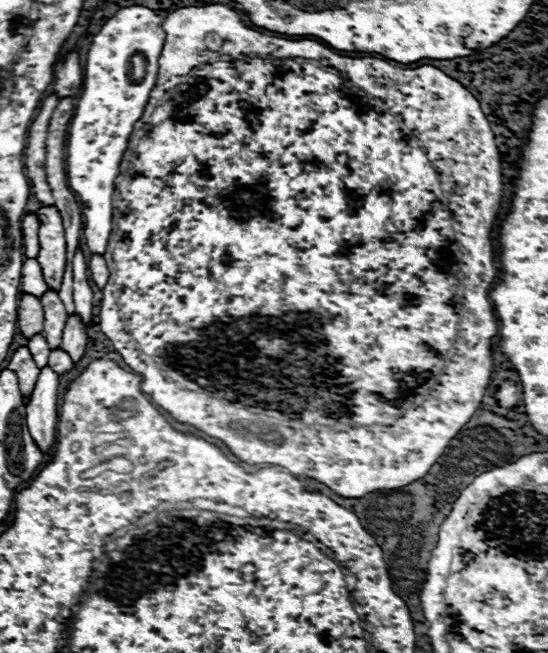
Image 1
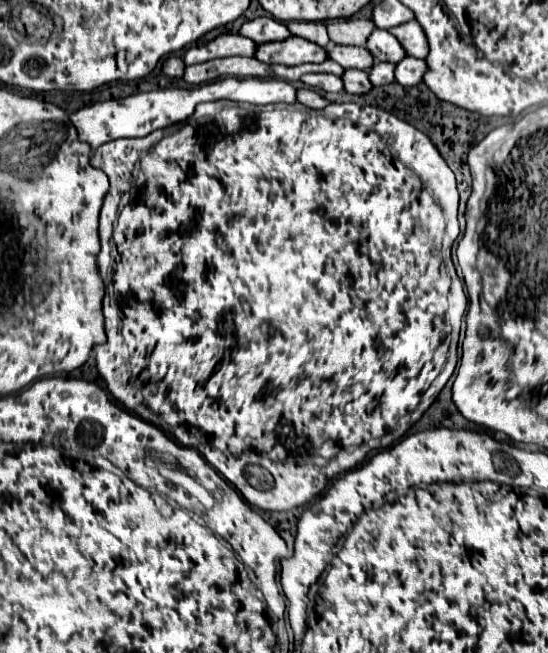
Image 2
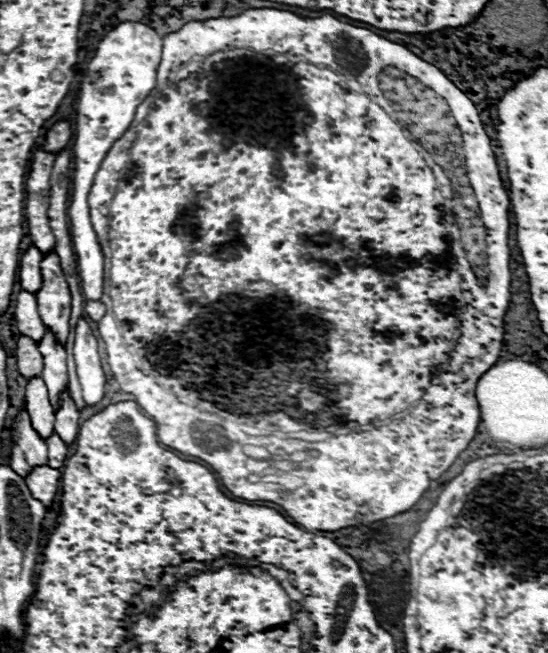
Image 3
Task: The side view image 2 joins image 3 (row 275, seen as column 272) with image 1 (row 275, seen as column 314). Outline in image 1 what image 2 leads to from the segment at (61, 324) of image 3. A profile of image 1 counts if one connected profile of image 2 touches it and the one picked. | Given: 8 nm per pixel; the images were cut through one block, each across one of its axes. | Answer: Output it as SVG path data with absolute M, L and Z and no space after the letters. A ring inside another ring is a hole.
M42 206L38 210L40 220L40 252L38 262L42 266L42 274L48 286L60 290L64 268L66 268L66 240L64 226L56 206Z

